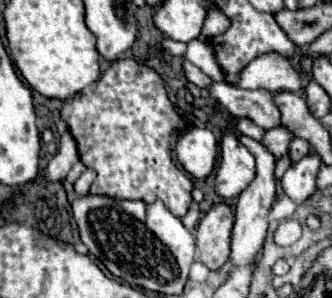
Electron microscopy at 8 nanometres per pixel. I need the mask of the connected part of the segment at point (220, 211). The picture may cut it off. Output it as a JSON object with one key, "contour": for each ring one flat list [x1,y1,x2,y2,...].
{"contour":[[224,201,214,203,210,211,200,219,196,227,196,247,198,259,208,265,208,269,222,269,228,263,232,223,234,213]]}

